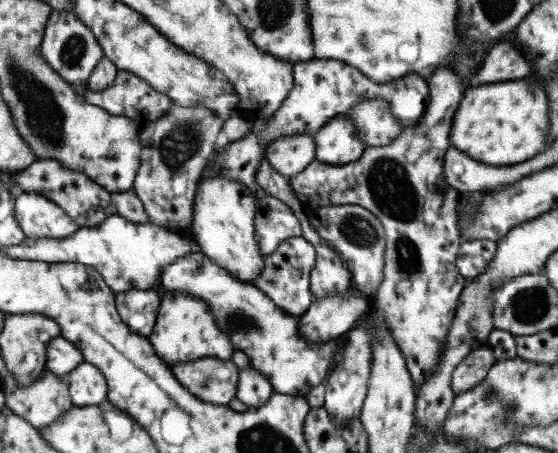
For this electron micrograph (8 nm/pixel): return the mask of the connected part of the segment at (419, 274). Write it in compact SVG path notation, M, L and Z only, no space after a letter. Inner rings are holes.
M437 67L426 80L429 98L422 117L412 125L402 127L388 145L366 146L357 160L340 165L323 164L314 159L300 173L287 178L289 187L302 205L330 207L353 204L370 211L382 225L385 240L383 278L371 301L381 311L392 340L404 356L416 392L441 358L439 355L452 323L458 296L468 281L454 267L461 244L454 211L459 193L446 183L442 169L444 154L450 147L448 133L452 115L462 99L461 80L452 68Z

